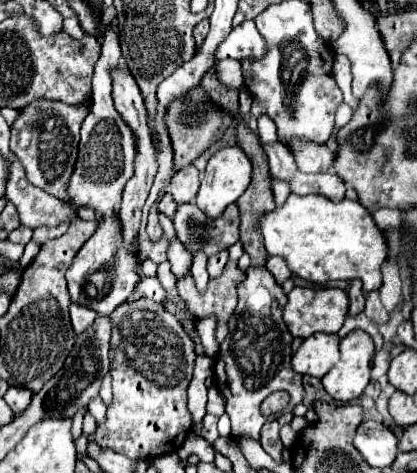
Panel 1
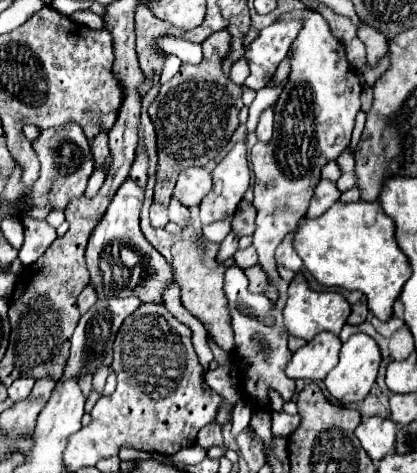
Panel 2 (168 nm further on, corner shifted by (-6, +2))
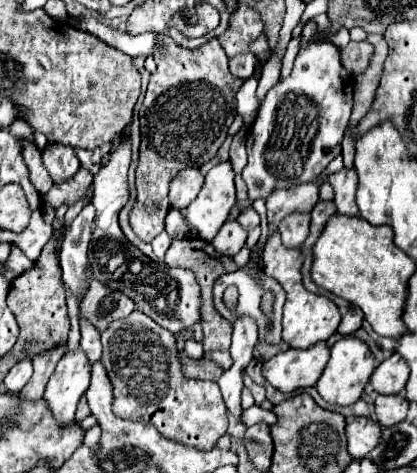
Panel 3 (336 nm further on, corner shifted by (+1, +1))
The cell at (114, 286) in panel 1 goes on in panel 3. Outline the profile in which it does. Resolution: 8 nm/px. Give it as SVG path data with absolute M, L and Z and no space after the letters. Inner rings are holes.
M121 131L111 141L109 161L101 167L101 171L93 177L93 205L97 209L95 221L93 221L93 237L89 245L89 265L93 269L93 277L105 283L107 287L125 293L135 301L135 307L141 309L145 315L149 315L155 323L169 329L173 337L177 339L181 331L191 329L195 323L201 321L199 313L199 301L201 291L197 285L197 279L193 277L193 271L189 269L165 269L165 265L151 261L147 255L143 255L137 247L133 247L125 235L119 229L117 215L127 203L127 169L131 163L131 143L129 133Z

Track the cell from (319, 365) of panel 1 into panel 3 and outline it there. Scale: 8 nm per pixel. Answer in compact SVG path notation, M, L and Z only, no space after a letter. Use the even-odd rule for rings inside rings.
M317 343L309 349L289 349L263 363L265 379L281 393L313 387L329 361L329 347Z

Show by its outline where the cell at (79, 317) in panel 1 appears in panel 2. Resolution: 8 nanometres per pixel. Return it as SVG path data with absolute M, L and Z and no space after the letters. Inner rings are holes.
M88 284L84 290L82 290L82 294L78 296L78 310L80 310L80 314L84 314L84 312L88 312L88 308L92 308L92 304L96 304L96 292L94 292L94 288Z

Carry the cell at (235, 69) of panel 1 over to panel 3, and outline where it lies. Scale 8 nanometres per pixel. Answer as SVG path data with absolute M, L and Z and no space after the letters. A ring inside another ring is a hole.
M243 53L243 55L237 55L233 59L229 59L229 71L233 77L241 77L241 79L247 79L253 75L255 71L255 55L251 53Z

